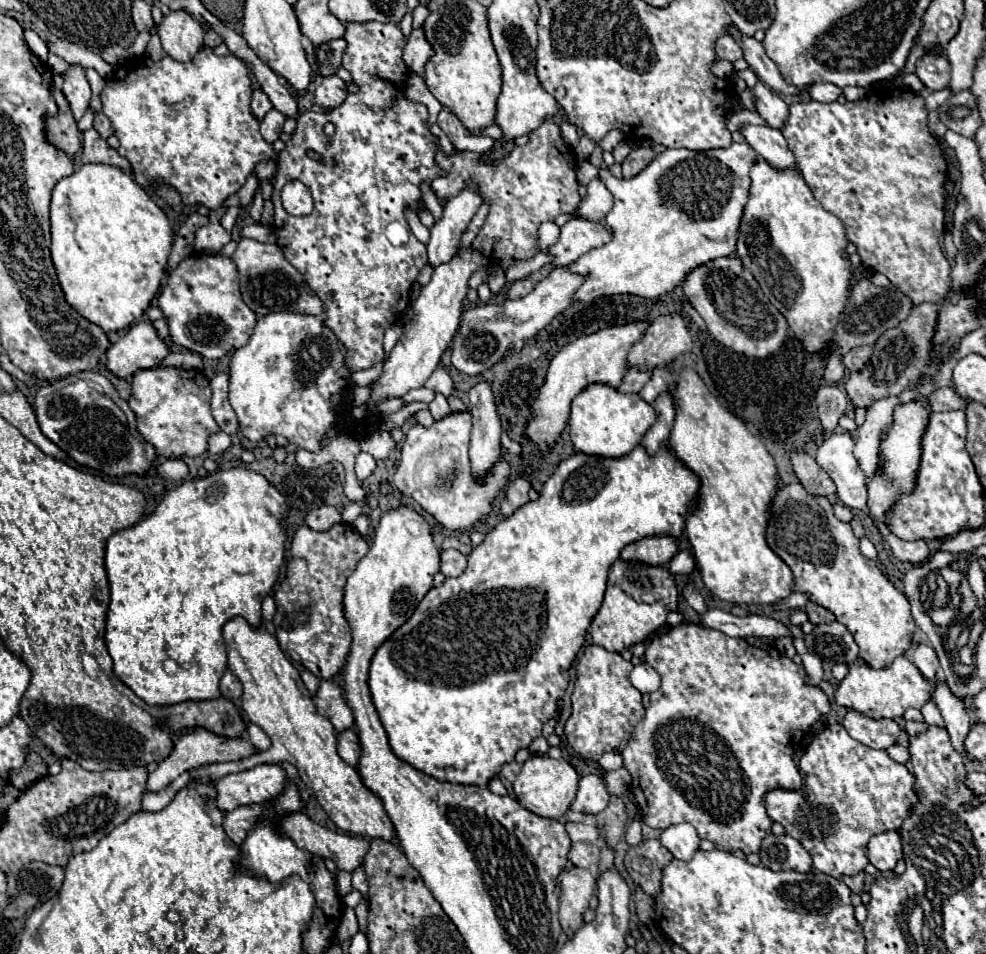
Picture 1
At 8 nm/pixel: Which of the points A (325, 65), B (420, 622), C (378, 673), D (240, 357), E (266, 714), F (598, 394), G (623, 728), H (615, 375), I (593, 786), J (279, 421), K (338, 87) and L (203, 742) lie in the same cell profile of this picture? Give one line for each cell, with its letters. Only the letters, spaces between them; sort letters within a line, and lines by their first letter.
A
B C
D J
E
F
G
H
I
K
L

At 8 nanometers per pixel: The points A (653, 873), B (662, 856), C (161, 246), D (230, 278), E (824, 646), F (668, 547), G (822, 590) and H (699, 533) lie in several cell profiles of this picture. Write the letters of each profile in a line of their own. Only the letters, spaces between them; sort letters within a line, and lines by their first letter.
A B
C
D
E
F
G
H

